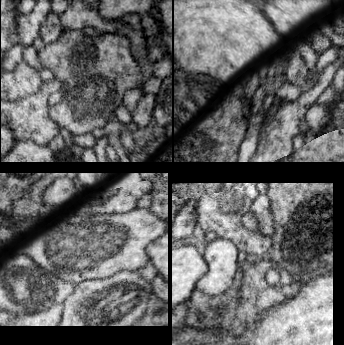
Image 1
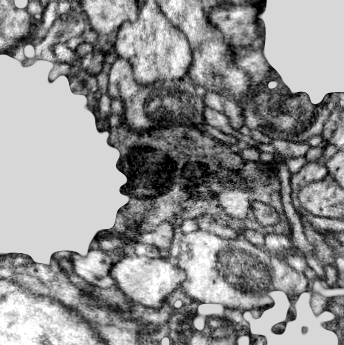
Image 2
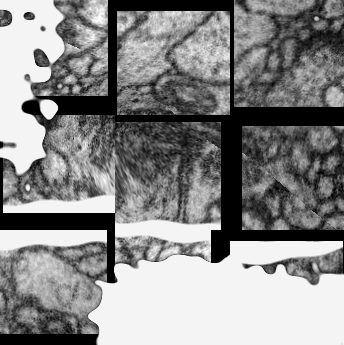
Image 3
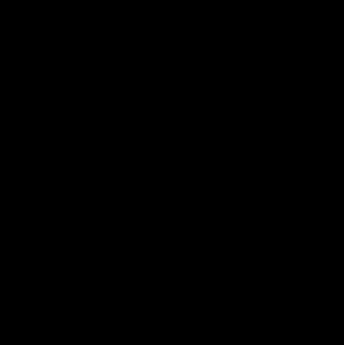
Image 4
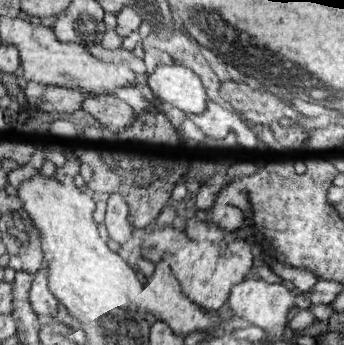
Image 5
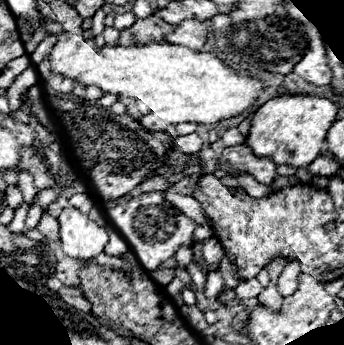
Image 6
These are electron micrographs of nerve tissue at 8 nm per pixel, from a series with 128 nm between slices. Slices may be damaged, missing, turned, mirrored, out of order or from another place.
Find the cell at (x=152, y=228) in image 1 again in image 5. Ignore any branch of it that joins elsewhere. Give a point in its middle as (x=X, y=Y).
(x=45, y=59)

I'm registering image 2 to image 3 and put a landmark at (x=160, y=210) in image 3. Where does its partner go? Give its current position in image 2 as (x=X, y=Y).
(x=165, y=221)

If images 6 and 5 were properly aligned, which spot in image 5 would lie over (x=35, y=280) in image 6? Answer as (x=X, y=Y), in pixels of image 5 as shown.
(x=171, y=18)

